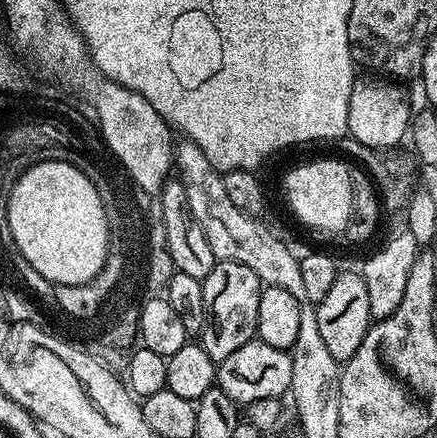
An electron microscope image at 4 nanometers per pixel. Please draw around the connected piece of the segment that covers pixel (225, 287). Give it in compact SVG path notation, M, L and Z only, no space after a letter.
M217 260L214 270L202 281L204 285L204 329L198 342L217 362L230 358L238 346L246 346L256 336L258 298L262 283L258 276L241 262Z

